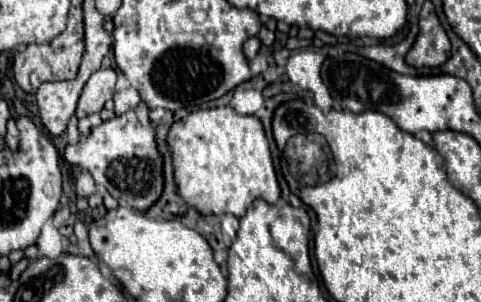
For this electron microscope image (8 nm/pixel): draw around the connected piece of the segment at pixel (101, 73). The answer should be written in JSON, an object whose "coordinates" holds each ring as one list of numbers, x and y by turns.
{"coordinates":[[99,69,97,73,93,73,93,77,89,77,81,99,81,105,87,113,101,111,103,103,115,95,115,79,117,79,115,69]]}

